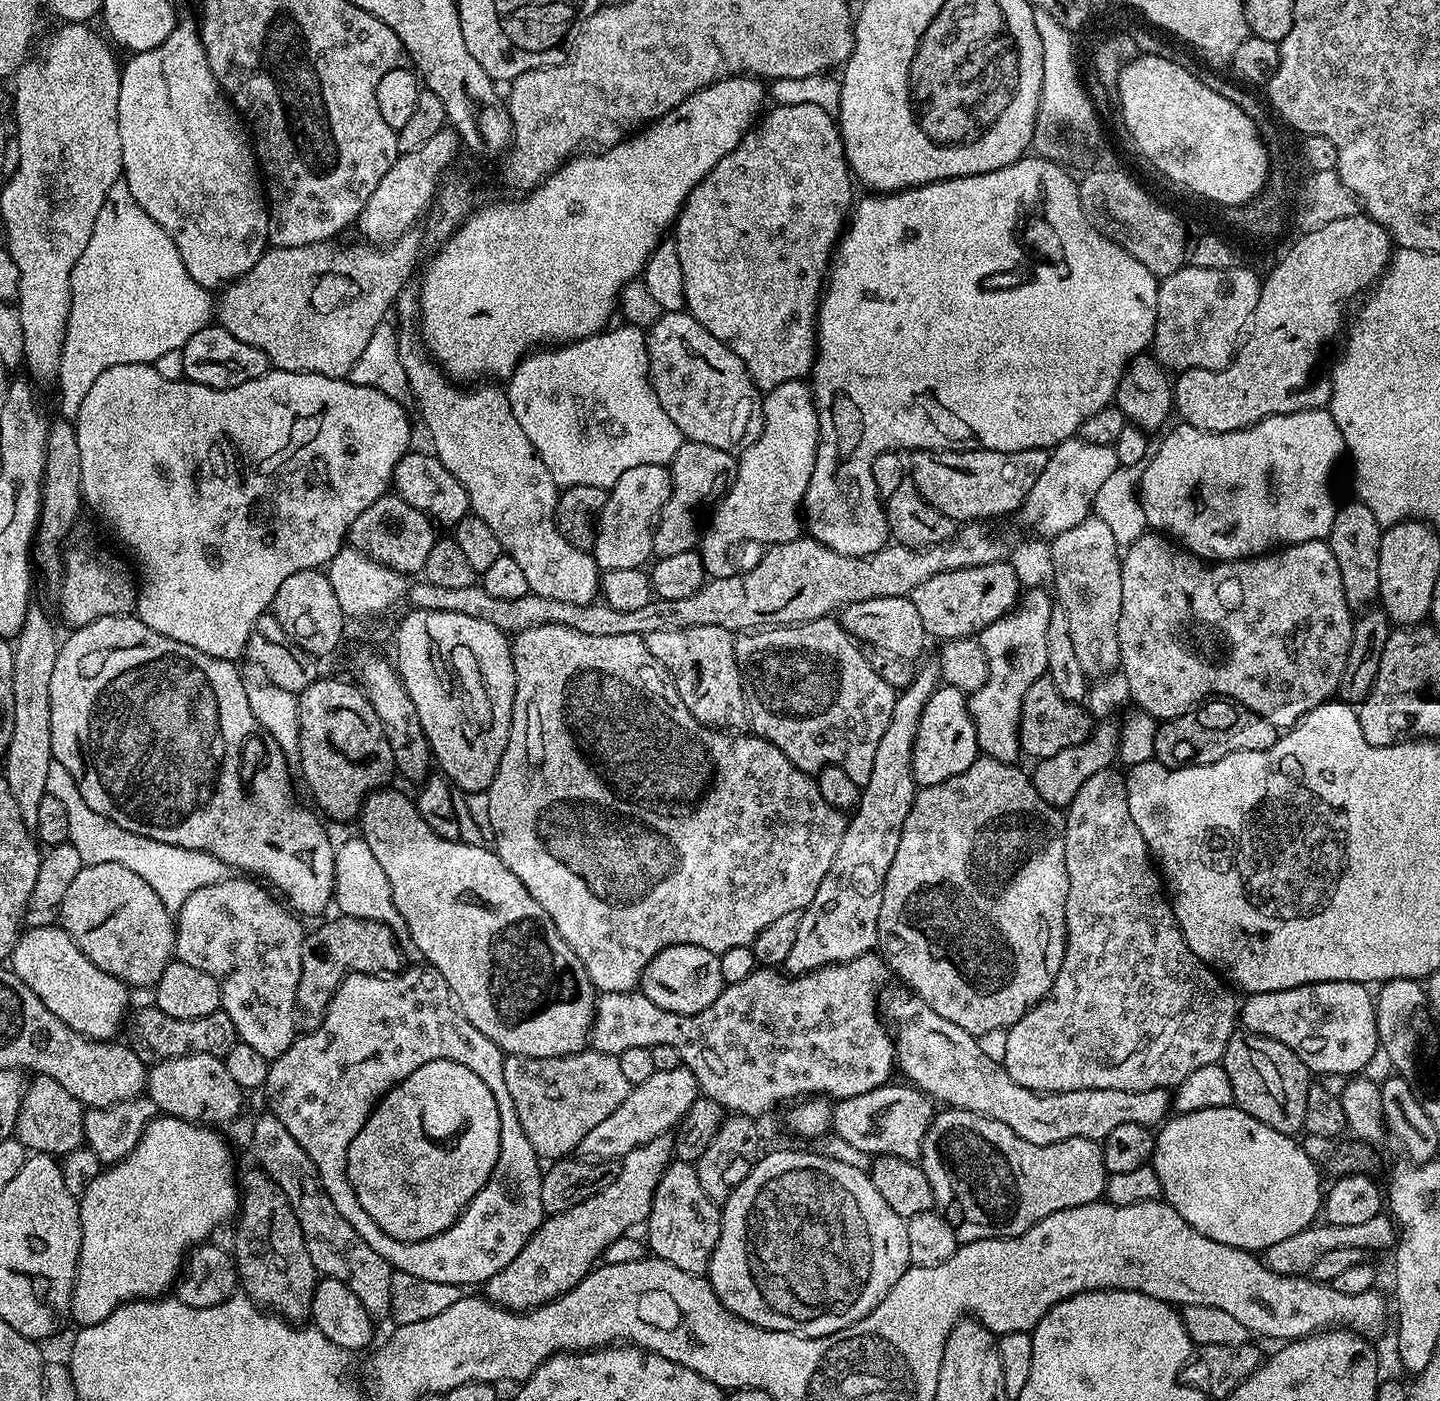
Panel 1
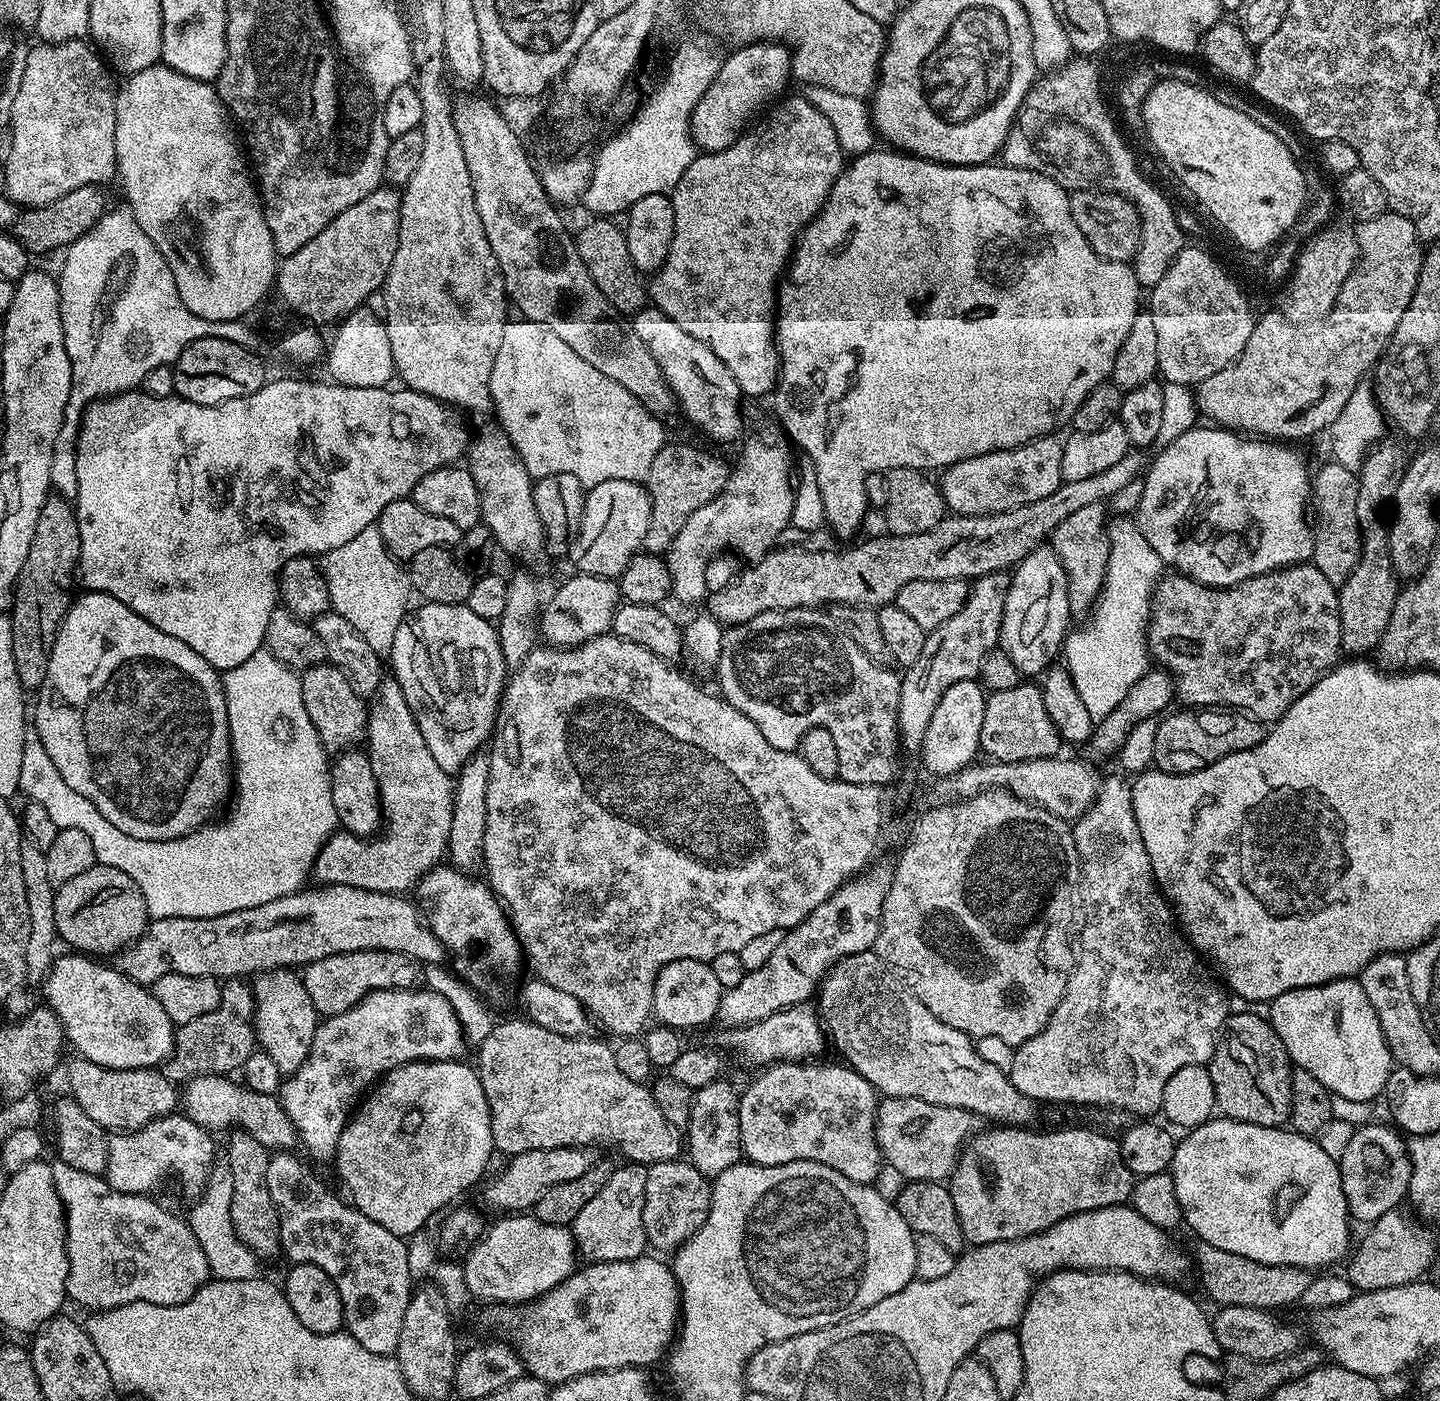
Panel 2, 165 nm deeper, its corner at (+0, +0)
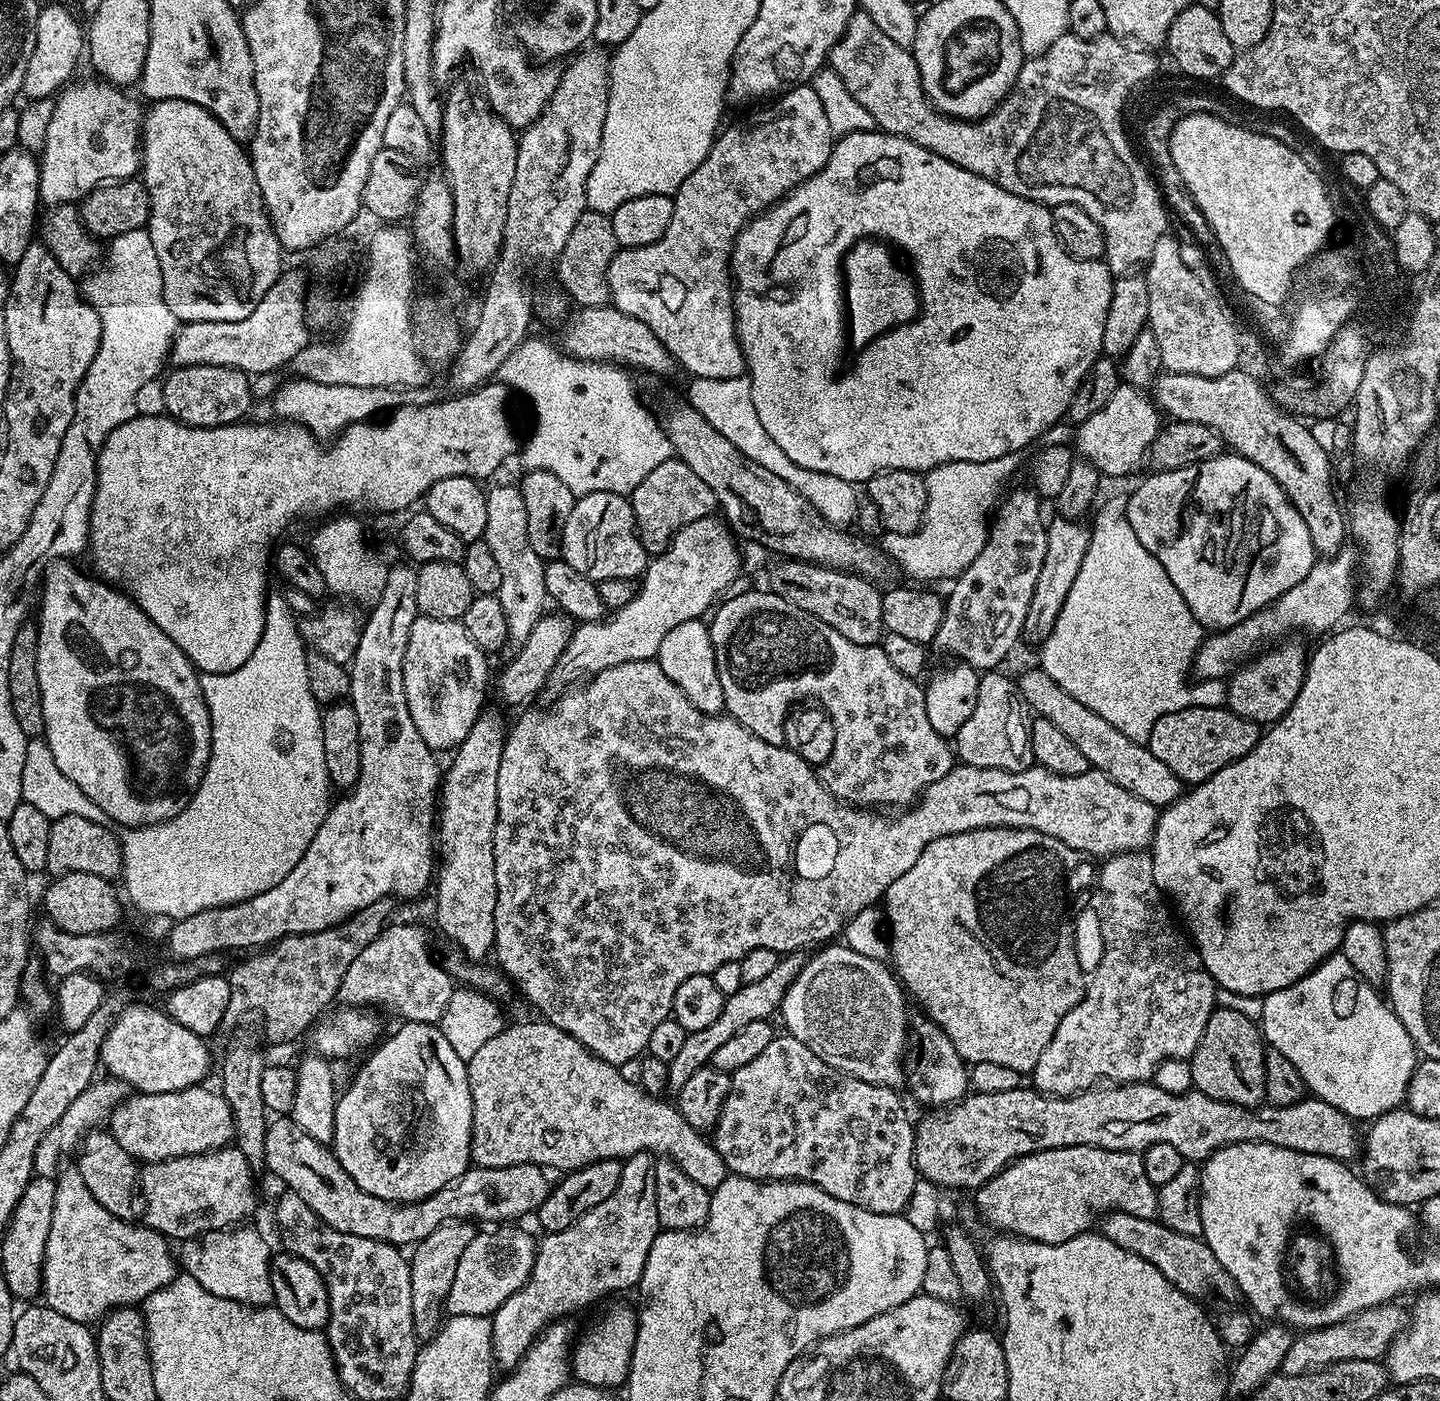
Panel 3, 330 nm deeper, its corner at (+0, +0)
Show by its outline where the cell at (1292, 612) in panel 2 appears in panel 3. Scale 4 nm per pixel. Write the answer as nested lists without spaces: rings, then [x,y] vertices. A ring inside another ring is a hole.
[[[1285,639],[1261,651],[1232,673],[1226,684],[1226,706],[1229,710],[1261,726],[1271,726],[1286,715],[1294,698],[1298,698],[1298,690],[1302,690],[1310,659],[1309,653],[1304,653],[1303,646],[1292,640],[1295,639]]]

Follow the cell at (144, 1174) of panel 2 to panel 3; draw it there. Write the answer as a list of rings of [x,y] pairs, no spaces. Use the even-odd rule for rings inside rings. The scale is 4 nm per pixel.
[[[225,1146],[222,1148],[215,1148],[212,1152],[200,1152],[197,1156],[175,1156],[169,1160],[157,1160],[155,1162],[148,1162],[139,1169],[138,1172],[138,1192],[144,1200],[148,1203],[148,1213],[145,1214],[143,1223],[160,1232],[163,1236],[171,1238],[176,1242],[185,1242],[200,1237],[205,1232],[218,1231],[220,1229],[227,1229],[229,1226],[239,1225],[241,1222],[247,1221],[247,1216],[251,1214],[256,1208],[256,1184],[252,1181],[254,1176],[254,1169],[248,1164],[248,1159],[242,1154],[242,1150],[238,1150],[234,1146]]]

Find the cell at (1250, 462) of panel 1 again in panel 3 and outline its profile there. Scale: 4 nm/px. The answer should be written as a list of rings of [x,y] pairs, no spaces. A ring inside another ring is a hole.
[[[1221,454],[1204,460],[1200,464],[1191,464],[1169,472],[1148,474],[1148,477],[1128,496],[1128,521],[1130,526],[1134,526],[1134,534],[1138,534],[1138,542],[1142,542],[1142,546],[1146,546],[1146,550],[1150,550],[1150,554],[1154,554],[1154,558],[1158,558],[1158,562],[1162,562],[1162,570],[1166,570],[1166,574],[1170,574],[1170,582],[1174,582],[1174,586],[1178,586],[1178,594],[1182,594],[1182,598],[1186,598],[1186,606],[1190,606],[1194,618],[1208,630],[1229,628],[1242,622],[1259,608],[1273,604],[1279,596],[1286,594],[1286,590],[1290,590],[1290,586],[1298,586],[1298,582],[1302,582],[1302,578],[1306,578],[1306,574],[1310,574],[1313,564],[1318,559],[1318,553],[1314,550],[1314,542],[1310,542],[1310,530],[1306,526],[1306,522],[1302,522],[1302,514],[1298,514],[1295,506],[1288,501],[1284,488],[1277,480],[1270,478],[1270,474],[1266,474],[1266,470],[1262,470],[1262,466],[1250,462],[1245,456]]]

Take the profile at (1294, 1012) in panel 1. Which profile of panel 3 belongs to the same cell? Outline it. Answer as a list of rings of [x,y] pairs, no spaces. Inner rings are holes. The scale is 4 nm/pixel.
[[[1333,954],[1298,982],[1263,997],[1264,1005],[1258,1021],[1267,1047],[1278,1050],[1278,1054],[1294,1062],[1294,1070],[1302,1074],[1305,1089],[1315,1099],[1342,1110],[1342,1114],[1351,1116],[1356,1122],[1371,1122],[1377,1116],[1401,1107],[1418,1063],[1418,1049],[1406,1026],[1402,1026],[1400,1019],[1393,1014],[1385,997],[1376,992],[1379,991],[1365,982],[1344,956]]]

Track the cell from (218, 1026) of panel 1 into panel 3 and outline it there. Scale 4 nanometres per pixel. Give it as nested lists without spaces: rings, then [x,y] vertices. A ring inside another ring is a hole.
[[[391,899],[379,900],[358,910],[342,924],[336,924],[321,932],[307,932],[301,936],[284,936],[275,944],[249,955],[252,957],[242,961],[236,968],[230,994],[230,1006],[226,1006],[224,1024],[228,1026],[236,1024],[247,1012],[261,1008],[264,1011],[264,1032],[274,1043],[296,1040],[303,1032],[305,1035],[312,1025],[321,1019],[322,1014],[329,1011],[327,1010],[328,1003],[337,999],[340,991],[340,976],[346,974],[346,970],[350,970],[350,962],[354,962],[354,958],[358,958],[358,954],[362,954],[362,950],[366,950],[366,946],[374,942],[381,928],[389,923],[388,915],[392,912],[392,904]]]

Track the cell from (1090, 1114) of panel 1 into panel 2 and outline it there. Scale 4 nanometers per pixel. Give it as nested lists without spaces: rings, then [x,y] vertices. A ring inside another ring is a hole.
[[[874,950],[859,952],[858,954],[850,954],[846,958],[842,958],[838,963],[833,964],[832,969],[825,976],[823,982],[820,983],[818,989],[818,1015],[822,1021],[822,1027],[832,1040],[836,1043],[836,1048],[845,1056],[843,1059],[847,1061],[850,1067],[858,1074],[862,1074],[862,1078],[866,1078],[866,1082],[870,1082],[876,1087],[877,1093],[883,1094],[885,1097],[901,1096],[902,1098],[918,1098],[922,1102],[934,1102],[938,1106],[950,1106],[951,1108],[961,1108],[967,1112],[971,1112],[977,1118],[992,1120],[988,1122],[999,1122],[1004,1126],[1028,1126],[1031,1120],[1036,1116],[1037,1101],[1032,1100],[1029,1096],[1023,1096],[1020,1091],[1012,1085],[1012,1077],[1007,1072],[998,1070],[996,1066],[990,1066],[986,1062],[982,1062],[982,1058],[978,1054],[973,1037],[966,1035],[962,1030],[954,1030],[954,1026],[946,1026],[946,1022],[942,1022],[938,1018],[934,1018],[934,1014],[930,1014],[930,1010],[926,1010],[926,1006],[919,1000],[915,991],[911,987],[908,988],[903,984],[901,973],[892,965],[880,957]]]

